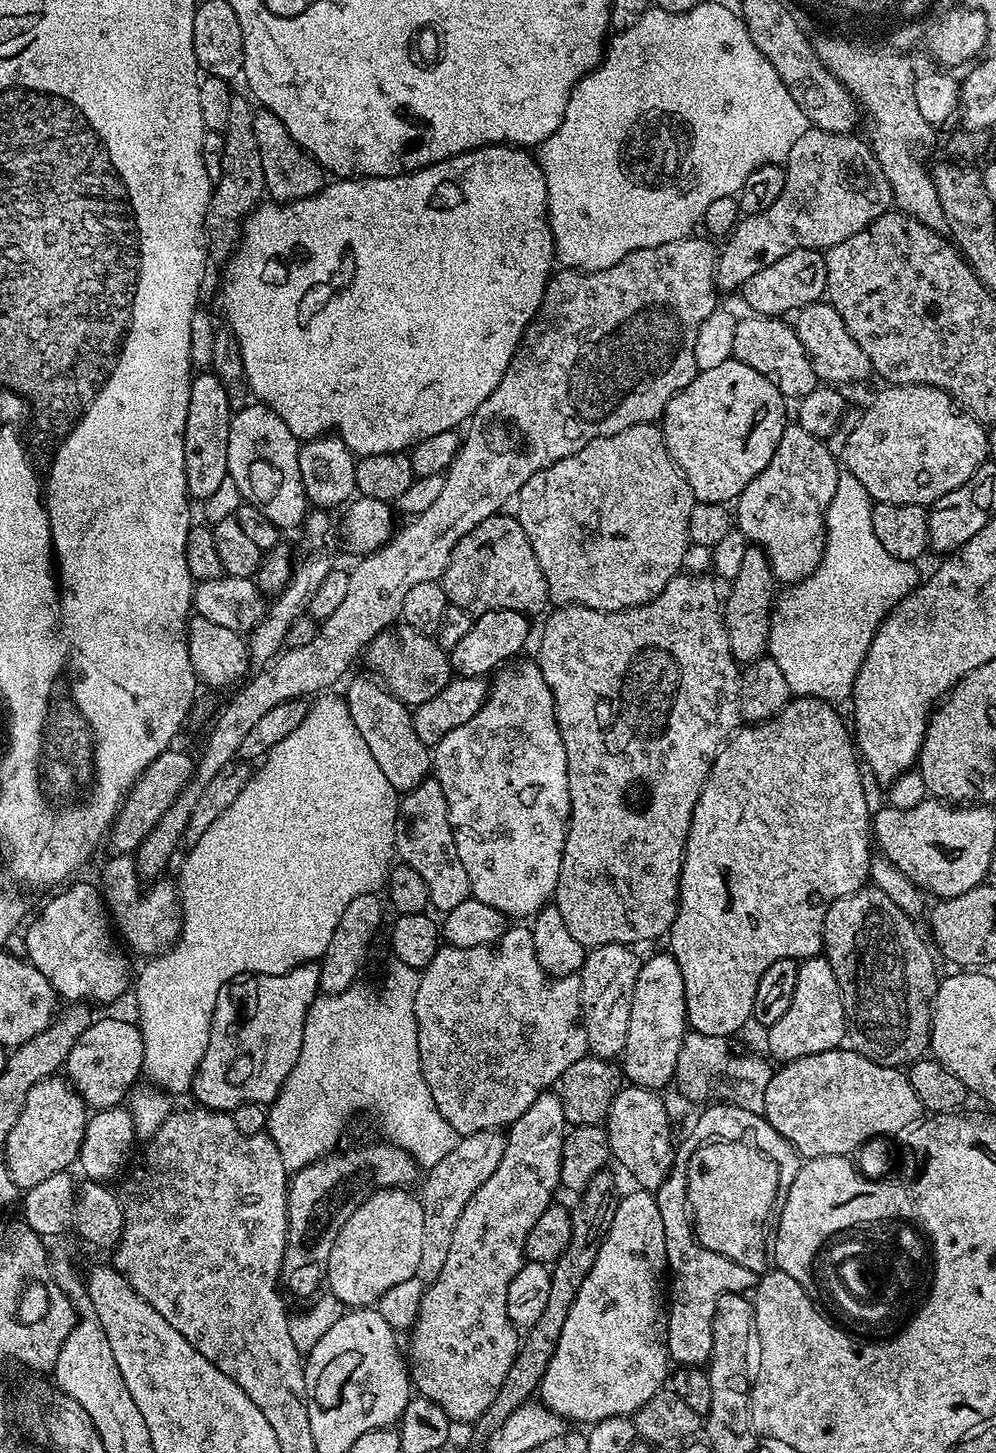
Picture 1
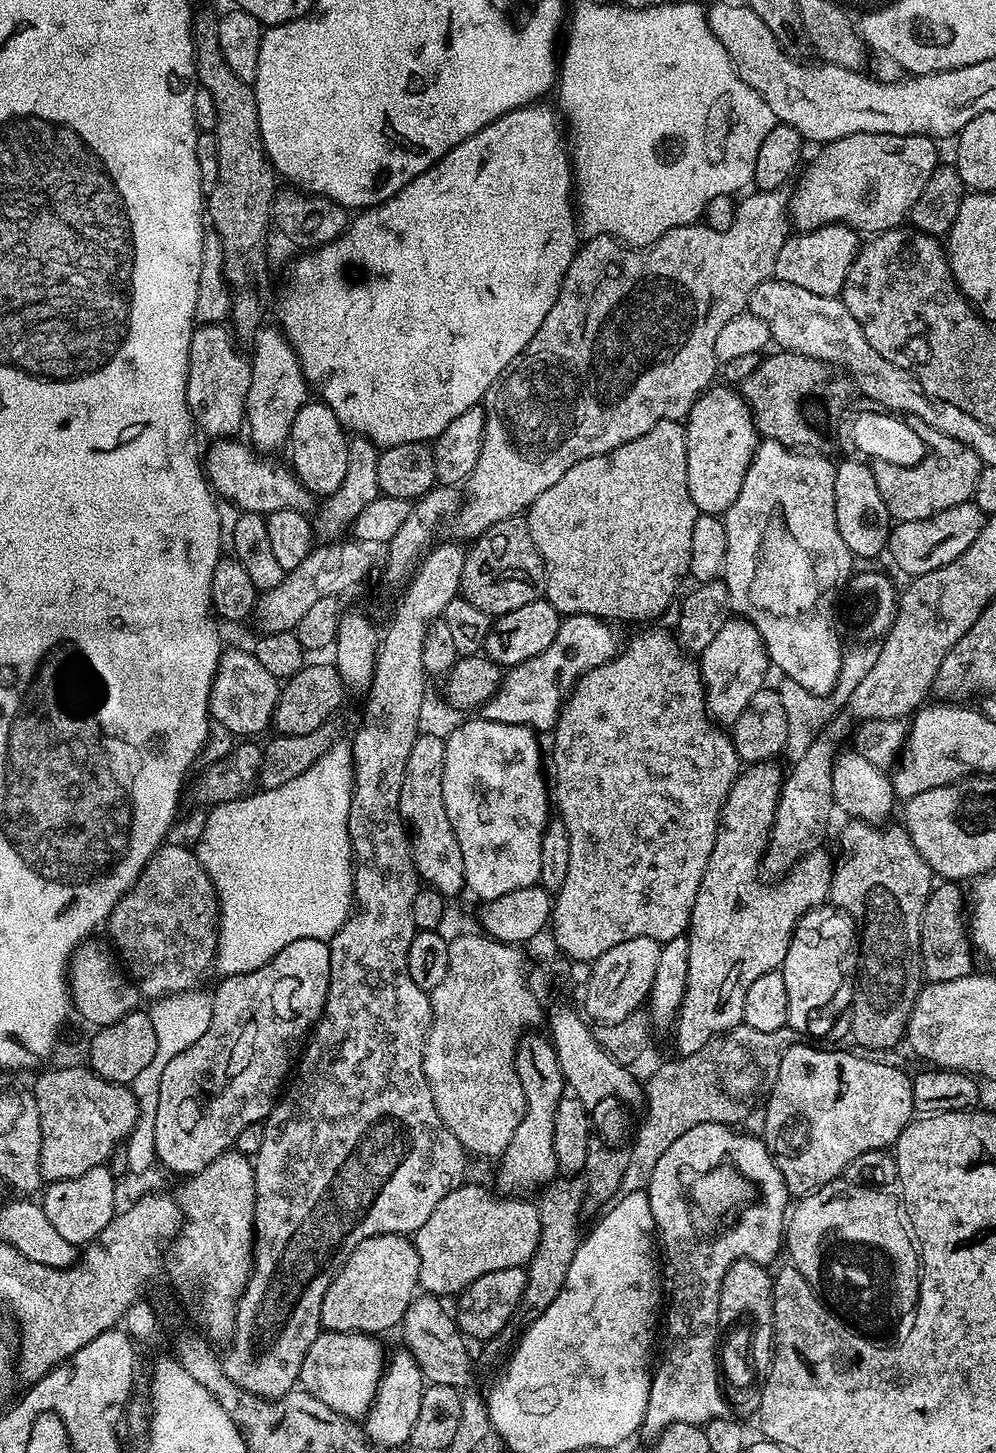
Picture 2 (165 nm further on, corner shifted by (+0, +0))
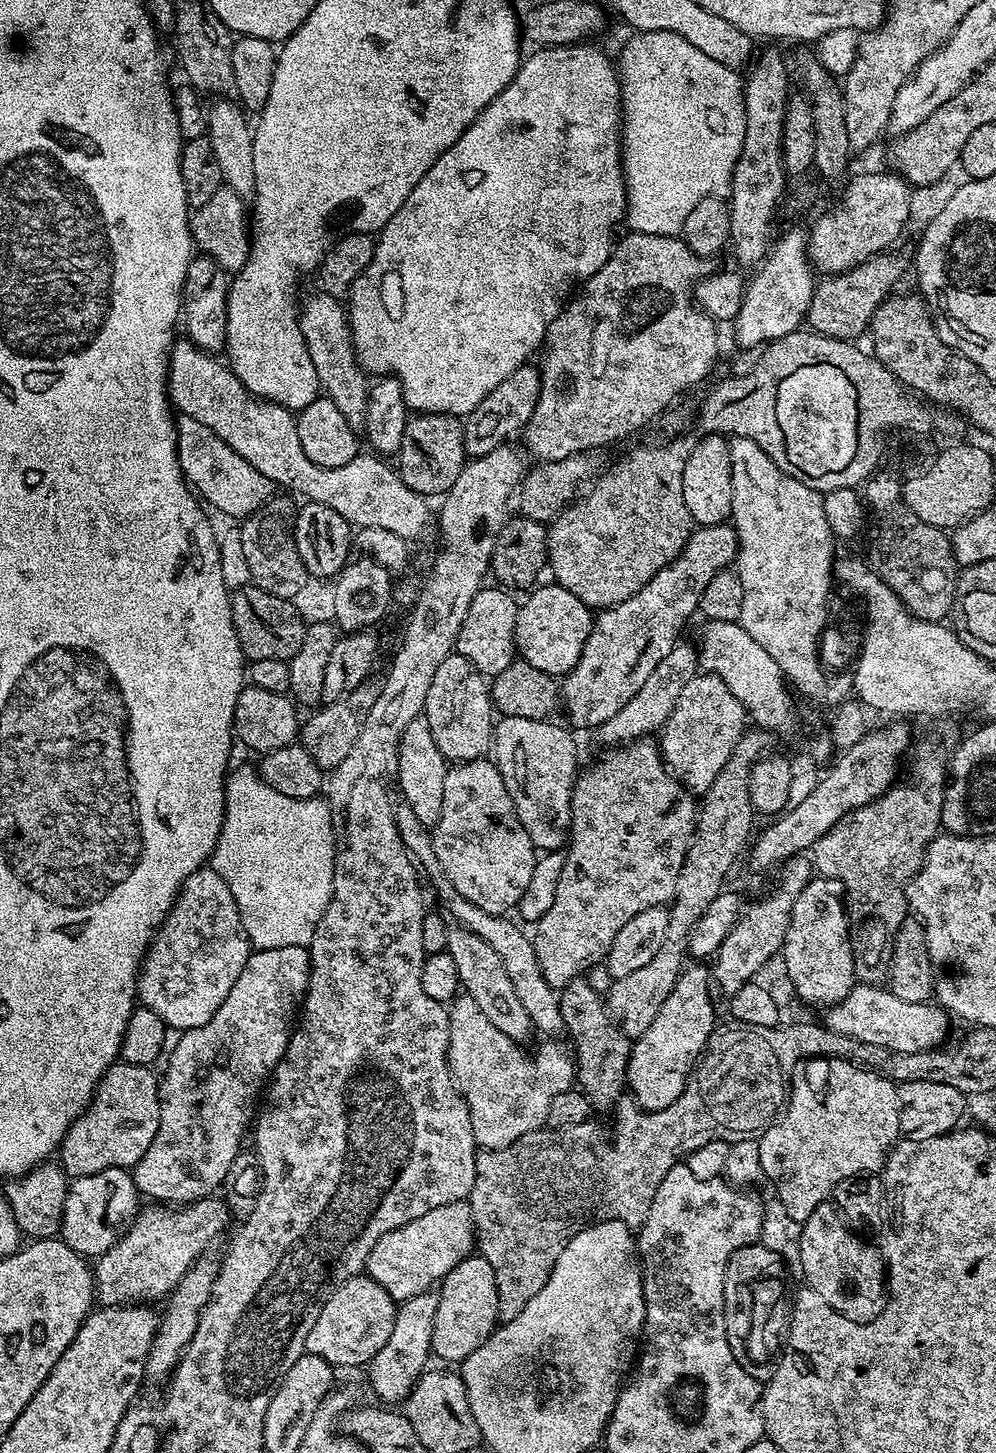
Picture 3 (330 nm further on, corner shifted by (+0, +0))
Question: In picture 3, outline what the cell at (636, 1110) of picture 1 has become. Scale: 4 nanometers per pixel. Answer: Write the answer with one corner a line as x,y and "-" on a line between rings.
400,804
395,807
396,824
399,830
399,837
402,838
403,846
407,849
417,867
428,876
436,890
437,896
448,910
447,915
455,919
457,925
470,930
478,935
484,942
489,943
498,956
502,958
503,965
510,977
510,982
517,991
518,998
521,999
522,1006
526,1009
526,1014
530,1015
533,1027
546,1034
561,1033
564,1023
561,1018
560,1002
555,989
553,989
543,978
541,968
538,966
537,954
528,934
524,934
509,917
490,915
489,912
478,909
469,899
463,898
453,888
453,884
445,878
444,872
435,857
431,831
427,825
419,822
414,812
408,805

